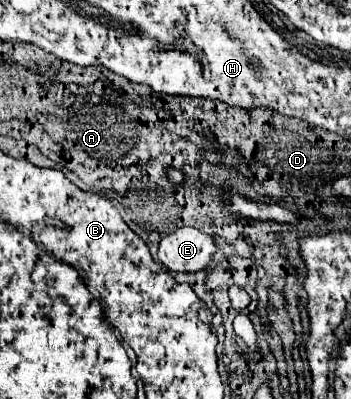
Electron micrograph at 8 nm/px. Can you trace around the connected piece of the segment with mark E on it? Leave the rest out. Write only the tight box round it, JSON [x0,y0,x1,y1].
[157,227,217,271]

